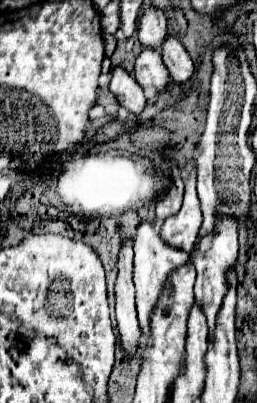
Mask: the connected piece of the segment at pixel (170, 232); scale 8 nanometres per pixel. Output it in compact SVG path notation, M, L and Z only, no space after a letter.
M193 167L189 171L187 181L185 181L185 195L183 195L181 211L167 217L161 227L161 233L165 235L165 239L169 239L169 243L175 243L175 247L185 249L187 253L191 251L193 239L197 239L197 233L201 229L201 221L203 221L195 183L197 183L197 173Z

